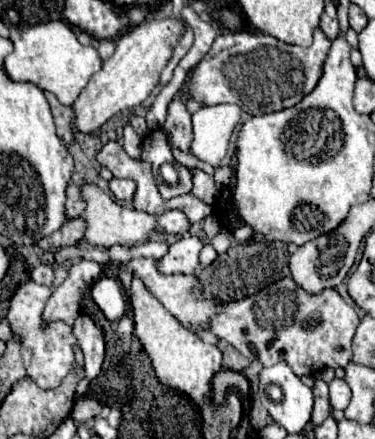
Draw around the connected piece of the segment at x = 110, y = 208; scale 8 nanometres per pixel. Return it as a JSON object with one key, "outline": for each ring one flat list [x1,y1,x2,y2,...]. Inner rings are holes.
{"outline":[[85,184,83,186,83,200,87,202,83,218,87,220,87,232,85,232,85,240,97,248,109,248,113,244,123,244,123,246,133,246,137,242,147,242,155,232,159,232,159,224,155,214,149,212,139,212,127,206,117,204,115,200,111,200,101,188,93,186,93,184]]}

